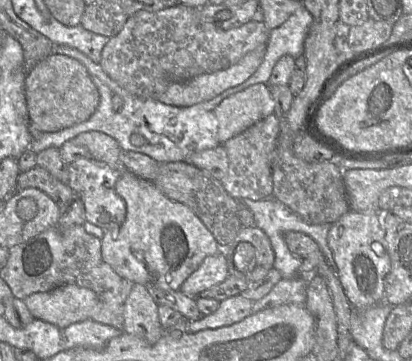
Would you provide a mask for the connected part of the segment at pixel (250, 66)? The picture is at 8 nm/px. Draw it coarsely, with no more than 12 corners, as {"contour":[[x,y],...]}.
{"contour":[[260,45],[225,70],[169,83],[152,98],[175,107],[209,101],[248,80]]}

